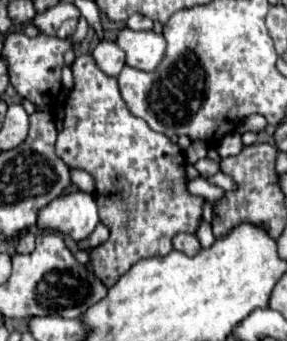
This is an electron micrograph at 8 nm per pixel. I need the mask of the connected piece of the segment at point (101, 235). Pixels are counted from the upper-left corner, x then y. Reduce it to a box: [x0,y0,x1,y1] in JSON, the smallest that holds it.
[79,223,109,249]

